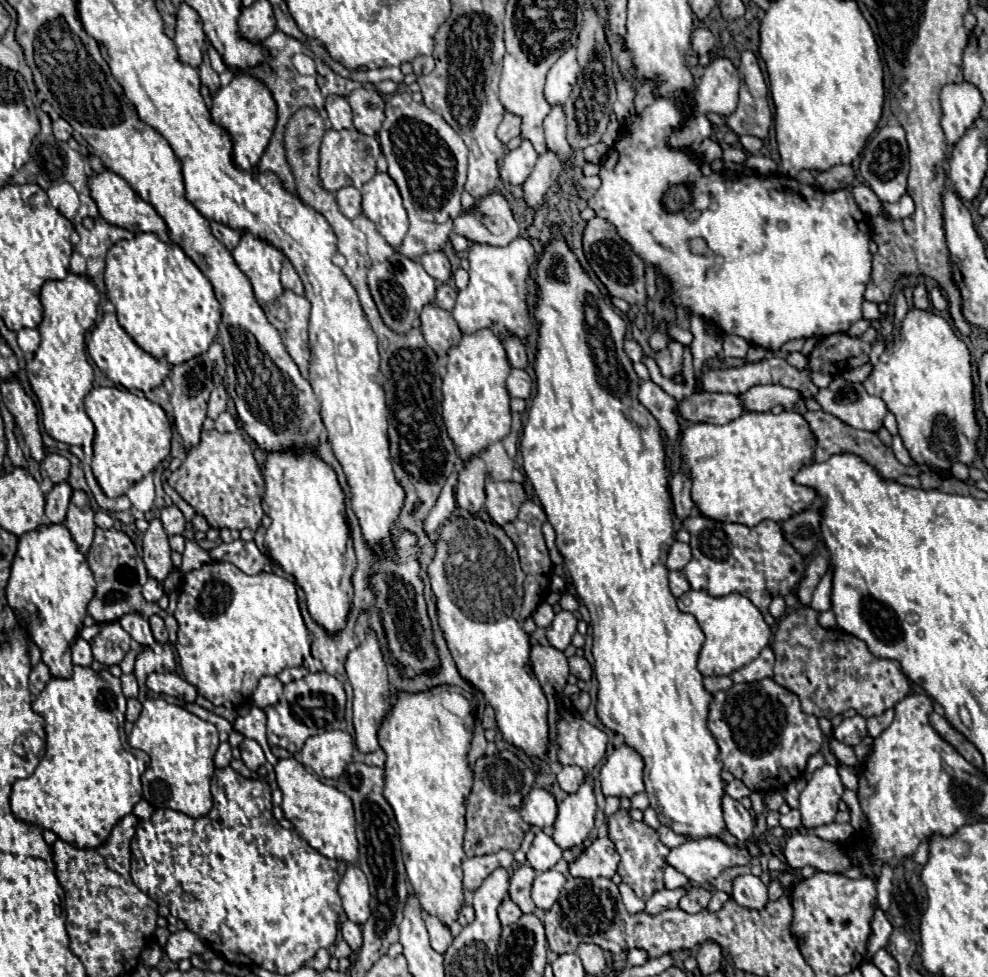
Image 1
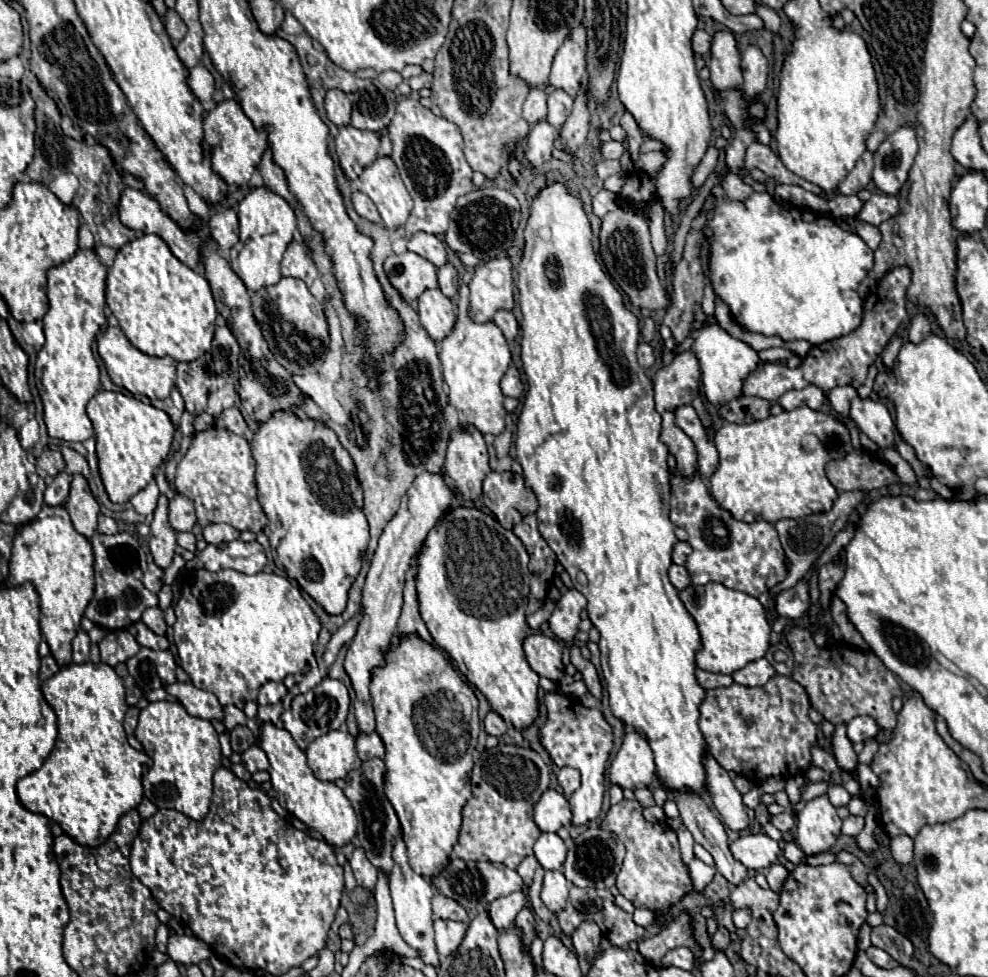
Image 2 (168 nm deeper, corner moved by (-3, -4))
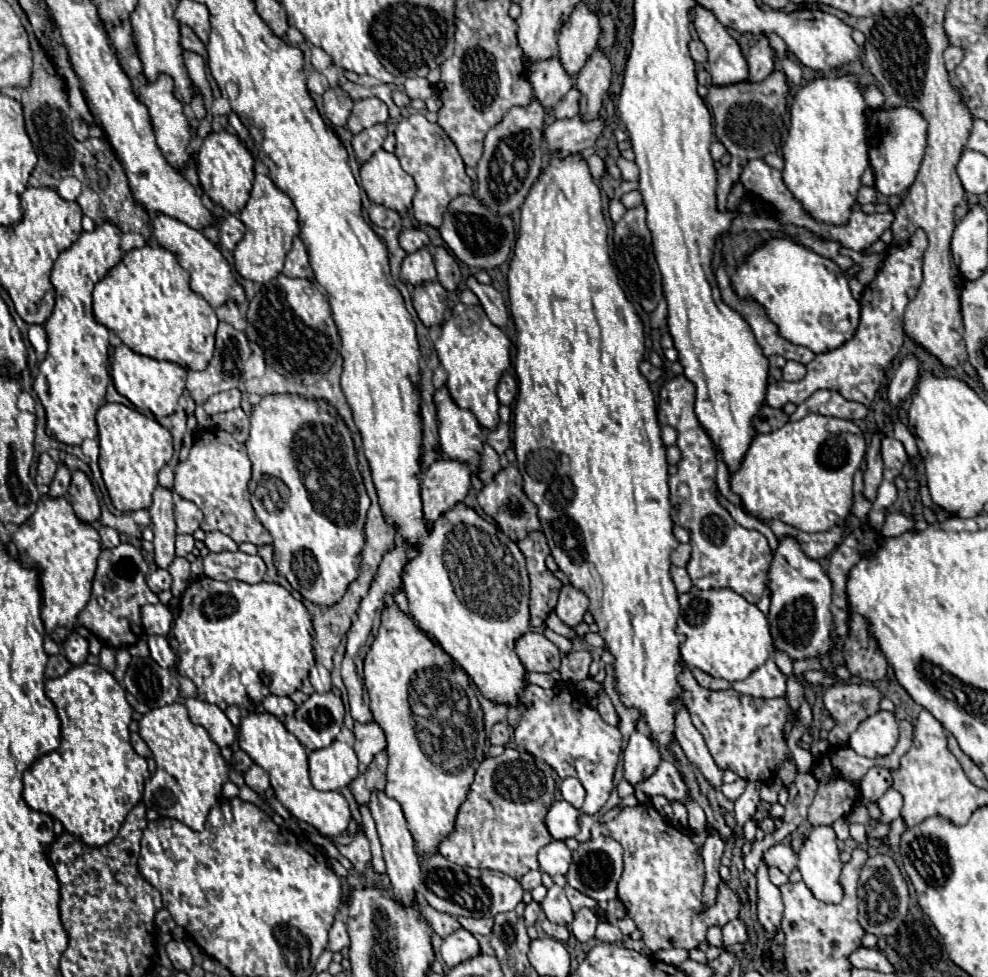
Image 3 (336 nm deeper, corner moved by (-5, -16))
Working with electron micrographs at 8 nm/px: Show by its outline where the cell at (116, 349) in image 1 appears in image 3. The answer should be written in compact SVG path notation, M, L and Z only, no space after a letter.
M121 344L113 352L111 376L113 376L113 384L115 384L117 392L121 396L125 396L127 400L131 400L137 410L141 410L141 412L149 410L155 418L163 418L163 416L169 416L175 412L177 400L185 390L187 370L175 362L155 360L155 358L137 354L131 348L127 348L125 344Z

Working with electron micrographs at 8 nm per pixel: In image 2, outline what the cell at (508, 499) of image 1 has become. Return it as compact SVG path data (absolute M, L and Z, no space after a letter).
M491 472L487 474L485 482L483 482L483 504L495 514L495 518L499 520L499 524L507 530L511 530L523 516L537 512L539 504L537 498L533 494L533 490L525 484L523 476L513 474L513 472Z

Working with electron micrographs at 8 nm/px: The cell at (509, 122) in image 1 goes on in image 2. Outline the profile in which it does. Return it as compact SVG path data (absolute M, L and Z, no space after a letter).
M549 86L547 92L539 92L539 90L531 90L525 104L523 104L523 120L527 120L527 124L537 124L547 116L547 96L553 92L553 88Z

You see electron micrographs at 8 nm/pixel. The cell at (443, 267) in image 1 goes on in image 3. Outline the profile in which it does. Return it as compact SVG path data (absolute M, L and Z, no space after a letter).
M403 228L399 232L399 244L401 244L403 250L415 252L417 248L429 246L431 242L429 242L429 238L427 238L427 234L423 230L419 230L419 228Z

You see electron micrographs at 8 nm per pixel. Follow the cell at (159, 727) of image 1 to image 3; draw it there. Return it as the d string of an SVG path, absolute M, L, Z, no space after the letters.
M173 702L143 714L139 720L139 734L151 748L157 762L155 774L145 784L145 806L161 816L187 824L191 830L201 830L209 810L221 796L223 784L229 780L229 766L223 760L219 746L209 738L203 726L197 726L189 720L187 708L181 702Z

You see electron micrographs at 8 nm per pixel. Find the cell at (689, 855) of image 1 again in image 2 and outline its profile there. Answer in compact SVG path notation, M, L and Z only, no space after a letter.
M747 834L739 836L729 844L729 850L735 860L739 860L749 872L769 868L779 856L779 844L769 836Z

